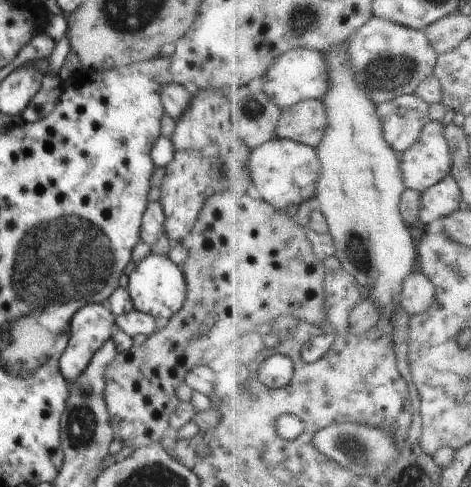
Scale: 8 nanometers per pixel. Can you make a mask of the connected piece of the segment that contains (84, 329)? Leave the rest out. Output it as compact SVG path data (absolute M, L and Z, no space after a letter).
M100 303L86 304L71 319L70 337L59 359L59 368L68 385L82 375L92 356L113 335L115 316Z

